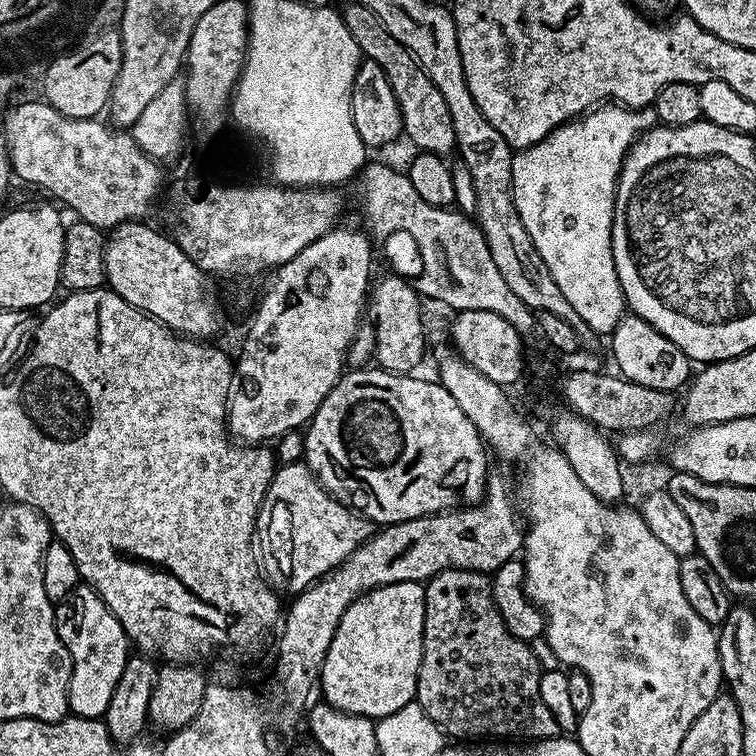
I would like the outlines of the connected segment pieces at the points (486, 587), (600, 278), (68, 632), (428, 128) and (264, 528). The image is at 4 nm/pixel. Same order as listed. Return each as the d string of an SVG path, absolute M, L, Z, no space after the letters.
M461 568L442 570L427 581L424 590L424 645L415 703L426 710L445 737L457 736L460 742L476 742L481 738L499 738L504 742L552 740L561 731L554 714L542 702L538 690L542 665L536 661L532 648L529 641L514 638L506 630L492 597L492 581L485 573Z
M604 102L586 112L583 116L561 124L546 138L542 138L542 142L538 142L529 148L519 149L512 158L512 197L514 198L514 206L518 210L518 218L522 218L522 226L526 226L526 234L530 234L538 254L542 254L542 262L546 262L550 274L554 274L554 278L558 282L558 290L562 290L562 294L566 294L566 302L570 302L570 306L574 306L574 310L578 310L578 318L582 318L586 322L586 326L590 326L593 333L596 334L599 334L599 332L605 332L605 334L615 332L620 327L620 320L626 314L624 291L620 289L618 274L614 266L614 254L612 253L612 223L614 222L614 206L616 205L616 184L620 181L620 171L628 151L643 132L655 127L658 123L657 112L652 106L627 108L615 102Z
M77 586L65 600L55 605L58 638L66 646L72 659L72 673L68 687L68 707L71 715L85 716L91 720L103 717L110 706L110 694L122 678L122 670L130 655L130 641L122 622L102 602L93 588Z
M352 4L352 7L343 9L342 15L347 29L357 42L361 55L378 63L385 71L390 81L391 89L402 110L403 135L413 144L413 149L421 152L432 152L436 156L447 157L456 146L456 135L452 118L442 97L442 93L419 65L413 54L396 38L387 32L384 24L378 20L376 14L364 6Z
M302 460L283 464L277 469L260 504L258 518L259 526L256 536L259 543L261 540L264 550L264 556L262 552L260 562L265 579L275 591L290 592L292 596L299 595L321 576L328 575L376 531L371 520L365 519L360 513L329 495Z

